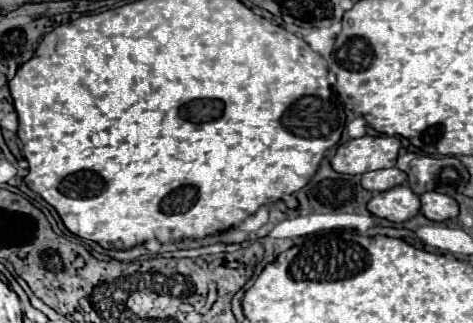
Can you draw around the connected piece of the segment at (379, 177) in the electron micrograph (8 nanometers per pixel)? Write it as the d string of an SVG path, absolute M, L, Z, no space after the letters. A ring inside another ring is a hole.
M387 168L387 170L375 170L361 176L361 186L369 192L385 192L391 190L407 180L407 174L399 168Z

